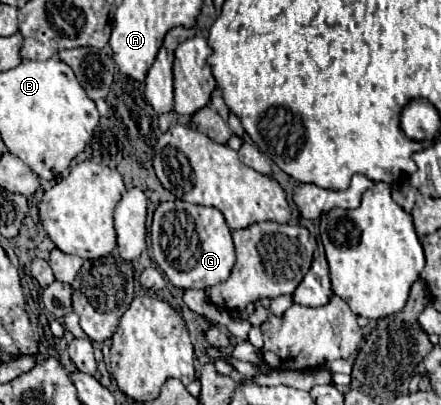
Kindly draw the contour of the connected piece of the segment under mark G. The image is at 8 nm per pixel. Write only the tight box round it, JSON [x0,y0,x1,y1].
[151,199,235,289]

